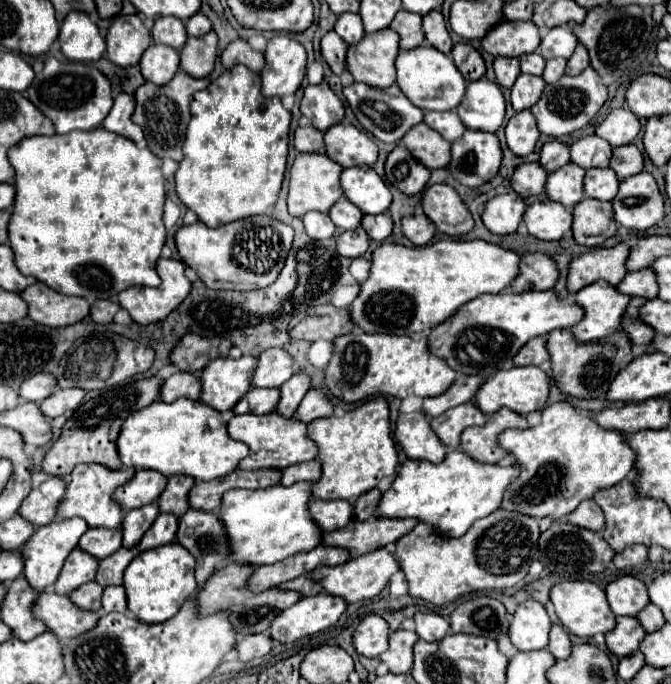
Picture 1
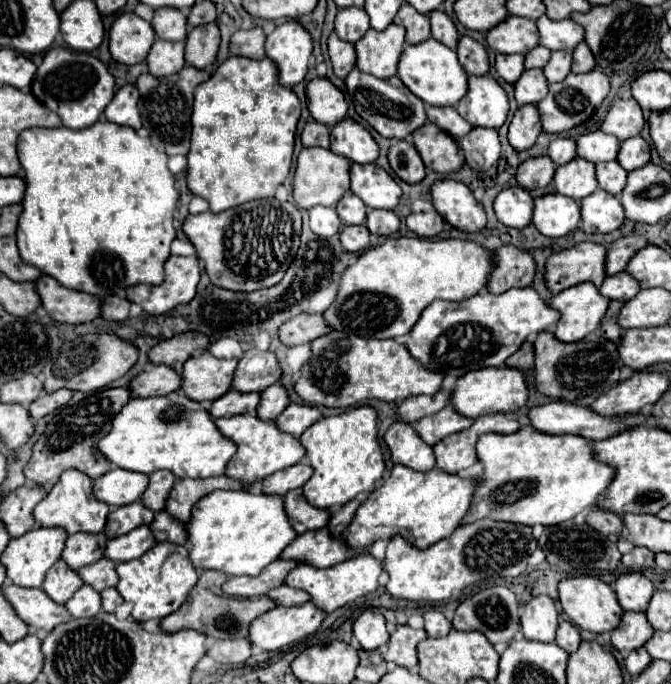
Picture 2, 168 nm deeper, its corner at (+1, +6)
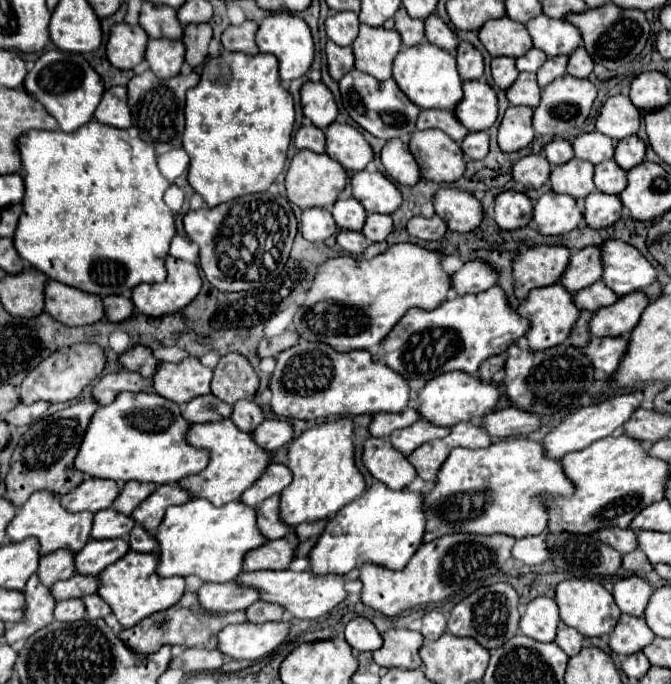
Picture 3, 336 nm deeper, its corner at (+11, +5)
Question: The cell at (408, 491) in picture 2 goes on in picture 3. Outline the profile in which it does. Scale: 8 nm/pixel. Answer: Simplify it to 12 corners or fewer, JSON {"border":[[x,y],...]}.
{"border":[[374,482],[328,520],[316,576],[390,570],[422,544],[420,492]]}

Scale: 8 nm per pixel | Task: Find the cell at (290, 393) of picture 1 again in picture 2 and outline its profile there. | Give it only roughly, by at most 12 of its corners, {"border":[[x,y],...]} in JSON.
{"border":[[282,383],[262,391],[256,415],[274,421],[290,405]]}

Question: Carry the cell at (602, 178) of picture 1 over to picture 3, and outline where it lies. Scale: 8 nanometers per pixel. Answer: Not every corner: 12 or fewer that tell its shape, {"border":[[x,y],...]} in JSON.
{"border":[[616,160],[596,166],[594,184],[604,194],[628,186],[626,170]]}

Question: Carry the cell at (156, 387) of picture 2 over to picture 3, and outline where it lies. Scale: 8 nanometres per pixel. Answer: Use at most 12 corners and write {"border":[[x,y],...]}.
{"border":[[118,370],[102,376],[92,388],[100,406],[116,394],[142,392],[150,380],[136,372]]}

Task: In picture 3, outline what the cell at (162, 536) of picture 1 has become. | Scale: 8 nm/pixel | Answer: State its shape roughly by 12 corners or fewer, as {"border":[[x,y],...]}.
{"border":[[90,540],[76,574],[98,576],[130,550],[126,540]]}

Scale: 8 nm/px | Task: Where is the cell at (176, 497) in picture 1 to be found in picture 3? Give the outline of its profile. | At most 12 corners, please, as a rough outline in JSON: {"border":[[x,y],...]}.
{"border":[[126,482],[112,508],[130,514],[156,486]]}

